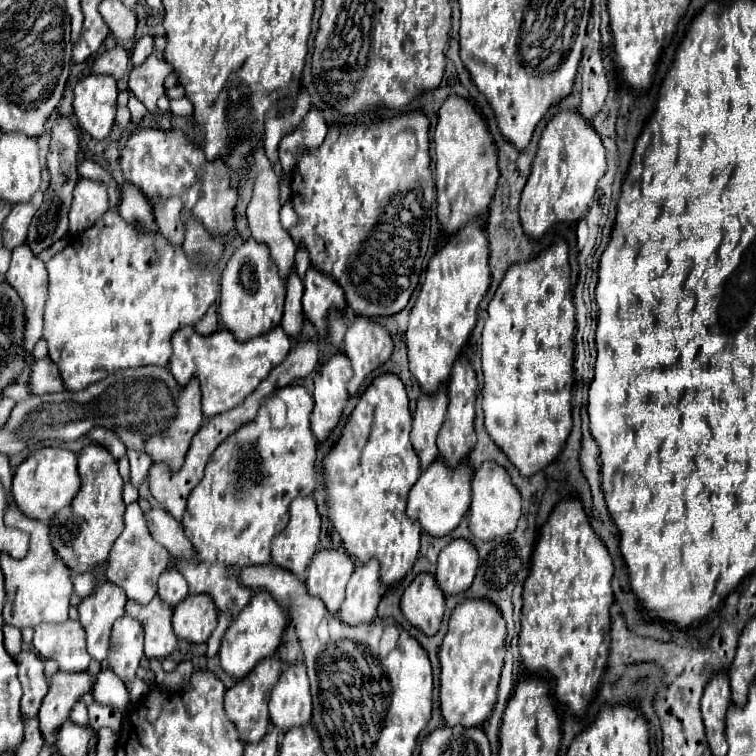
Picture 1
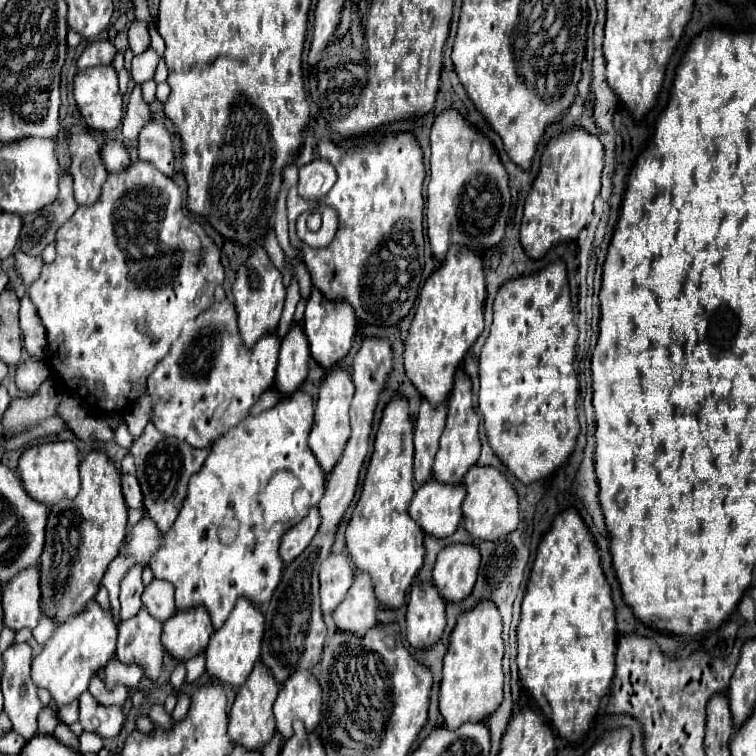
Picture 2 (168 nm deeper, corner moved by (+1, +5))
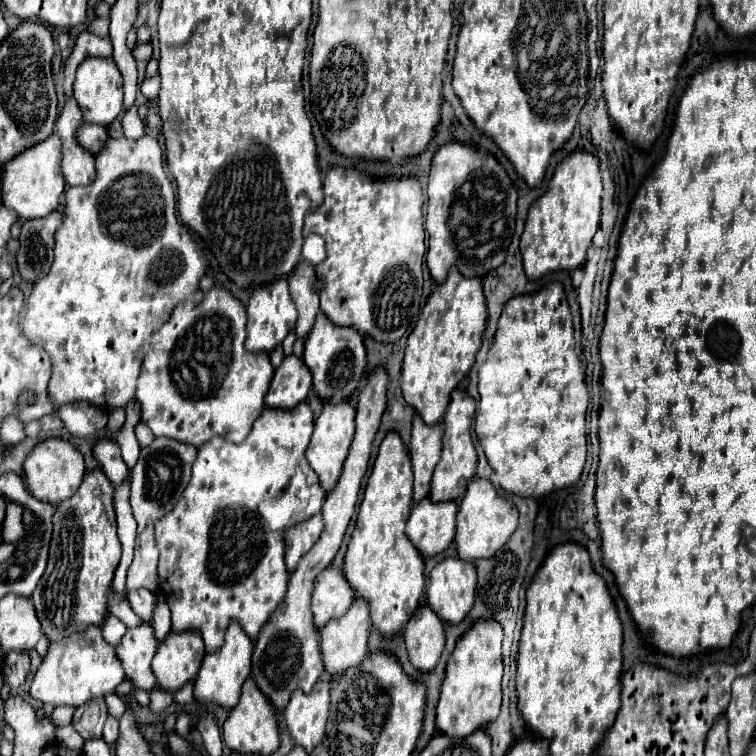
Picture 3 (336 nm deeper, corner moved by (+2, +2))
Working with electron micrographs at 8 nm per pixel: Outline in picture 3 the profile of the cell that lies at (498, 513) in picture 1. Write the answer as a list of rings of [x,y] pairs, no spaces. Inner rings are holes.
[[[473,476],[467,484],[465,496],[459,504],[459,514],[457,514],[457,550],[461,560],[479,560],[479,558],[489,558],[493,552],[497,552],[517,530],[519,524],[519,512],[517,508],[505,500],[503,496],[497,494],[493,484],[485,478]]]

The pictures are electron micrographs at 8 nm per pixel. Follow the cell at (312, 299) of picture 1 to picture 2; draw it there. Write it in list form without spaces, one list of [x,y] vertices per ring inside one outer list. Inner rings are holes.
[[[318,289],[312,291],[308,303],[306,303],[306,315],[304,315],[304,333],[310,345],[310,355],[314,361],[324,369],[334,369],[352,349],[352,341],[356,335],[356,317],[350,305],[344,303],[332,303],[318,293]]]

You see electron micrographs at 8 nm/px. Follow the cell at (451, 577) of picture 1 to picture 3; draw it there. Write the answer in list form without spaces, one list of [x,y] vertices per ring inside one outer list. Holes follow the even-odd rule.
[[[445,558],[429,578],[427,604],[445,622],[459,624],[473,606],[477,586],[477,570],[461,558]]]

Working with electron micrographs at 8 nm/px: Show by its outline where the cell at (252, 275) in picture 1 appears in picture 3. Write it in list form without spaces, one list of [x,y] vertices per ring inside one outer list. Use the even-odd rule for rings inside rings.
[[[277,278],[271,284],[255,286],[251,296],[249,296],[249,304],[247,304],[247,340],[245,340],[245,348],[249,352],[271,352],[277,344],[283,342],[283,338],[287,336],[287,332],[291,330],[295,320],[297,320],[297,310],[295,310],[295,304],[293,304],[291,296],[289,296],[287,280]]]

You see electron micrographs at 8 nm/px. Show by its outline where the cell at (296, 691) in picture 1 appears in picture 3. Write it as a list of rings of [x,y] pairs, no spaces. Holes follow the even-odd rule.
[[[317,680],[313,690],[305,694],[295,690],[283,710],[283,722],[295,744],[311,752],[325,738],[329,718],[329,680]]]

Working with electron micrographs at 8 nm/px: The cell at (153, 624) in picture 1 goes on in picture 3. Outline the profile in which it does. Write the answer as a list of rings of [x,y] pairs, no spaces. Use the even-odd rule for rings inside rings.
[[[139,624],[127,630],[121,644],[117,646],[117,656],[125,668],[125,676],[135,682],[141,690],[151,690],[157,678],[151,670],[151,658],[157,652],[157,638],[151,624]]]

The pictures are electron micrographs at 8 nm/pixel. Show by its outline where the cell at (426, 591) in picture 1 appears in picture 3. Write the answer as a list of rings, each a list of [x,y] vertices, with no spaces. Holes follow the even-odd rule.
[[[419,604],[409,618],[403,638],[407,644],[409,660],[417,670],[429,672],[435,668],[443,648],[445,648],[445,624],[429,608],[429,604]]]

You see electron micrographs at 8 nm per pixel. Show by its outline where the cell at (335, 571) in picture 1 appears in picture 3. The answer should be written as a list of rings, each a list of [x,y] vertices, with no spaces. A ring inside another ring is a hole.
[[[329,566],[315,578],[311,610],[315,616],[315,626],[325,626],[331,618],[339,618],[347,612],[349,604],[355,600],[355,592],[347,582],[343,570]]]

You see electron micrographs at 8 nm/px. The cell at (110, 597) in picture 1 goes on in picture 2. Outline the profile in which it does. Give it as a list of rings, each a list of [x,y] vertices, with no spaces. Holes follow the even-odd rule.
[[[90,601],[90,605],[82,613],[70,617],[64,625],[60,625],[44,645],[44,649],[34,657],[32,681],[38,687],[48,689],[58,707],[72,703],[88,689],[92,677],[98,675],[98,671],[104,669],[112,659],[116,651],[116,639],[118,629],[114,625],[112,611],[102,611],[96,601]]]

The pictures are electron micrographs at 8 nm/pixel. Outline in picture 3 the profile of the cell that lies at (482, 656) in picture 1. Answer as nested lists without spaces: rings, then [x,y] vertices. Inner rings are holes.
[[[477,620],[457,642],[445,668],[445,680],[437,704],[437,726],[449,736],[469,736],[499,716],[501,708],[501,660],[503,628],[497,620]]]

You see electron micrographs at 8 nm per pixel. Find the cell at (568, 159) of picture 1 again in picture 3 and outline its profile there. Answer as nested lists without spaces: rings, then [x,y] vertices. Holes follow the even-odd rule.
[[[575,150],[555,166],[545,194],[531,204],[521,234],[519,248],[529,280],[537,280],[551,270],[571,270],[585,264],[587,248],[601,218],[601,192],[599,158],[595,154]]]

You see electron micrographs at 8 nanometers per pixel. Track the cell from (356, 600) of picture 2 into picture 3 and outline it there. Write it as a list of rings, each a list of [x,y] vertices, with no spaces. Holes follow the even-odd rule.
[[[355,598],[349,610],[341,618],[329,620],[319,634],[321,634],[321,652],[325,660],[325,670],[331,676],[337,676],[337,672],[345,672],[345,668],[359,666],[361,660],[367,656],[367,638],[371,632],[371,620],[369,620],[369,604],[361,598]]]

